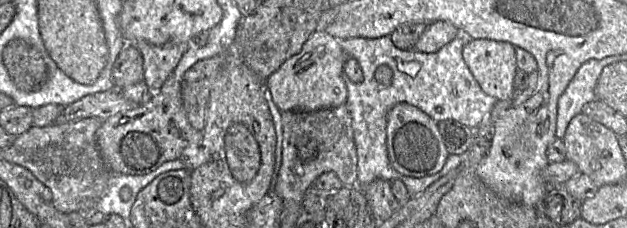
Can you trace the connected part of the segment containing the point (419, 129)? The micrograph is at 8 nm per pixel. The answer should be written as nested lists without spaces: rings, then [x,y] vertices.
[[[396,104],[387,115],[386,146],[391,166],[400,174],[423,178],[439,172],[449,154],[437,123],[422,110],[407,104]]]

